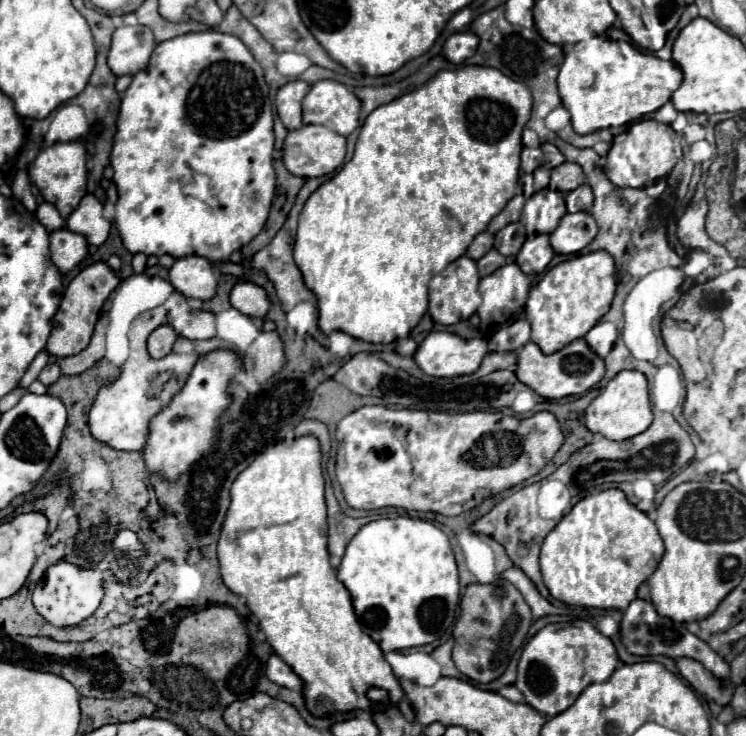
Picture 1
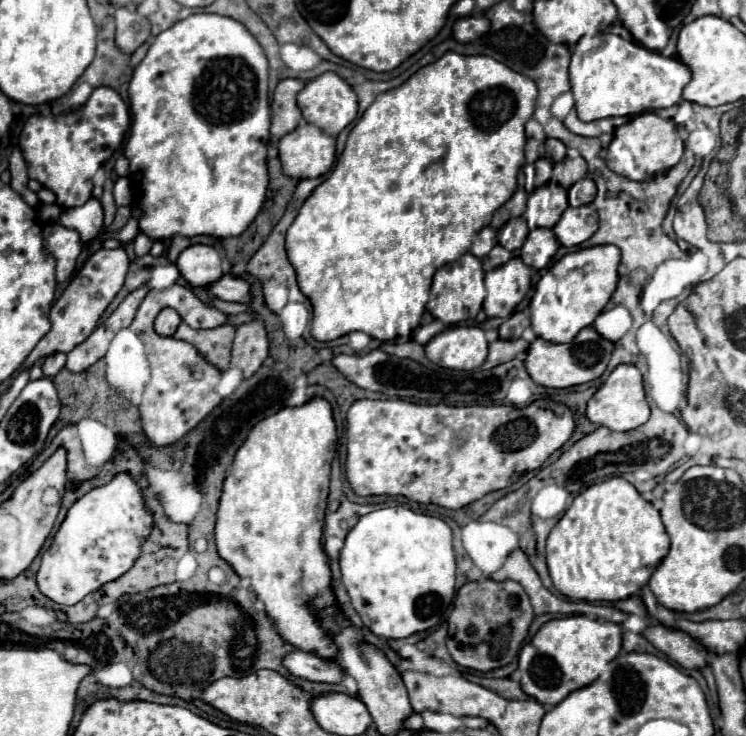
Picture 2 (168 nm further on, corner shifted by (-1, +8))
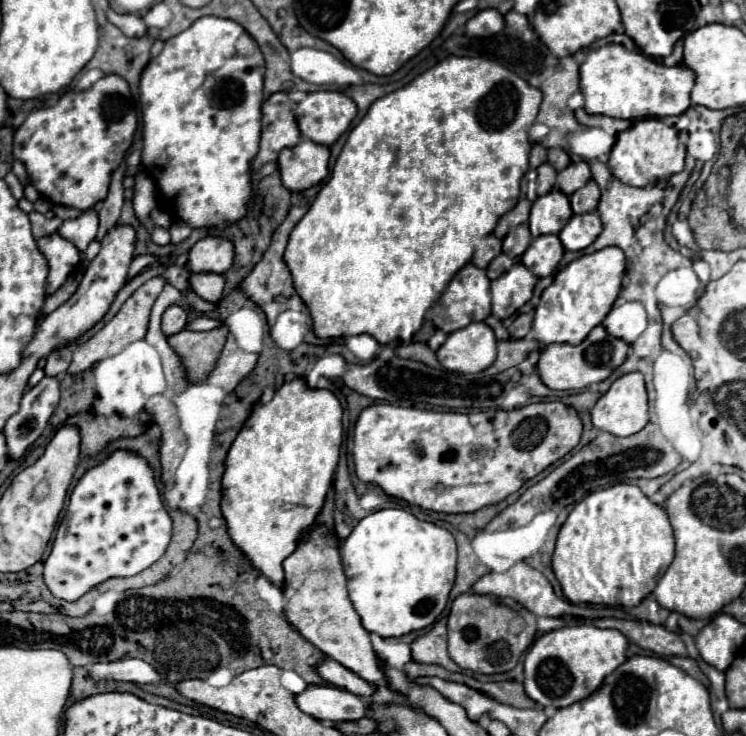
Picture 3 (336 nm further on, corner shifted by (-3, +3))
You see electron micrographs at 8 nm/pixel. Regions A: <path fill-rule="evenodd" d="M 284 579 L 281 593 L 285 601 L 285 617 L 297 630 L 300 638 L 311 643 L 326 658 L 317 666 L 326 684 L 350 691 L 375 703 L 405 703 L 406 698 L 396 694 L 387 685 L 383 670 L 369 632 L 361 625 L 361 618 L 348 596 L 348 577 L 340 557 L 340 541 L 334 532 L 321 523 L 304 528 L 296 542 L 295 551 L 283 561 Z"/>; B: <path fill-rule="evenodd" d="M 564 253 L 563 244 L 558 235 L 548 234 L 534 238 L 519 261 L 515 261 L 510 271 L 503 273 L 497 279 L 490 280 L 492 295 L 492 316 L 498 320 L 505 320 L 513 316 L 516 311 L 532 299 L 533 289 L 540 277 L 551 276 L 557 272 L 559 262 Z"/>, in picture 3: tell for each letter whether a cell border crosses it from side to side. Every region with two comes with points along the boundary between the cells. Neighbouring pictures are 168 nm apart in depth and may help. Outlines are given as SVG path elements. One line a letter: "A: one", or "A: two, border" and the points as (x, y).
A: two, border (326, 657), (329, 656), (337, 660), (366, 679), (375, 688), (371, 697)
B: two, border (519, 261), (528, 270), (538, 277)

